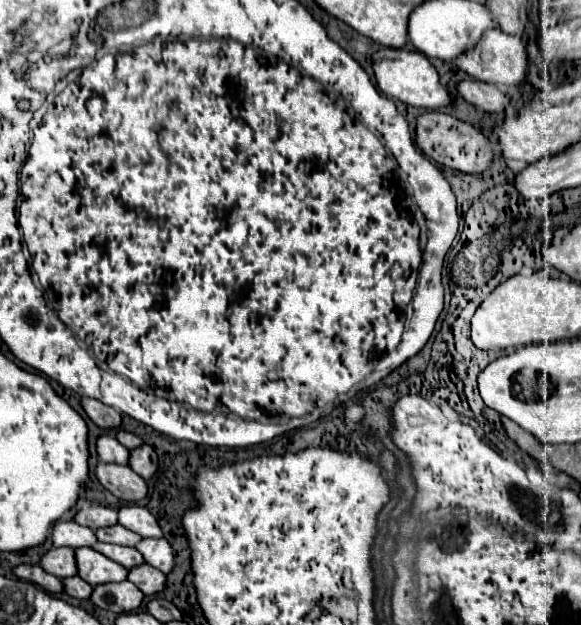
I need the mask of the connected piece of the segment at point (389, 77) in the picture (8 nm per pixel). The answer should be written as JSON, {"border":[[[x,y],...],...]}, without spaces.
{"border":[[[380,48],[378,52],[372,54],[372,70],[374,70],[378,88],[388,98],[400,100],[416,108],[426,108],[426,110],[436,110],[452,102],[446,88],[440,84],[436,68],[428,62],[428,58],[422,52],[404,50],[404,48]]]}

